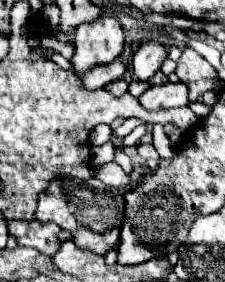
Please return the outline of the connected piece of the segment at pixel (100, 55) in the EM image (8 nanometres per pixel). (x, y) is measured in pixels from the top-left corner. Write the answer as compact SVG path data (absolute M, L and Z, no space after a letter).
M100 17L92 23L82 23L74 31L74 55L70 57L72 71L82 77L96 65L110 63L124 51L124 29L114 17Z

